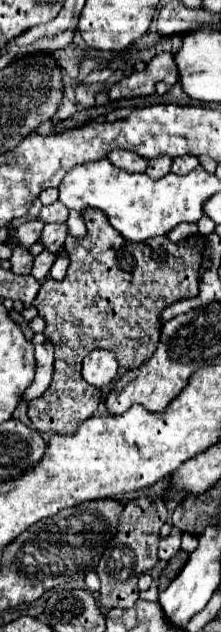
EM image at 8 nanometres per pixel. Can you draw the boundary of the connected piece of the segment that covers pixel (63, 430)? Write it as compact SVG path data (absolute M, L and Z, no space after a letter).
M84 212L88 234L86 238L78 240L68 236L66 250L70 254L70 268L66 278L52 280L46 278L40 286L38 296L34 298L32 306L38 310L38 316L44 318L46 328L44 336L54 346L54 376L50 388L28 406L28 418L38 432L56 432L56 434L74 434L78 426L88 420L100 402L100 392L94 386L86 384L80 374L82 360L88 352L96 348L110 348L116 350L120 346L120 358L132 358L132 364L144 364L154 354L154 348L160 338L160 314L170 304L198 296L198 282L200 282L200 262L204 250L204 238L200 234L190 236L178 244L172 244L168 236L154 236L154 240L144 240L142 244L130 244L122 240L110 224L106 224L106 216L102 212Z

